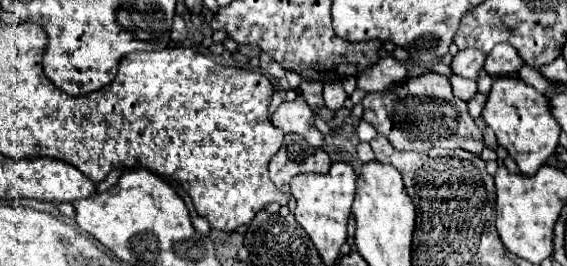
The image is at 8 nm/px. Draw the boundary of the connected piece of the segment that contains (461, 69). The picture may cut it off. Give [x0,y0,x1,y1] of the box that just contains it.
[451,48,485,80]

